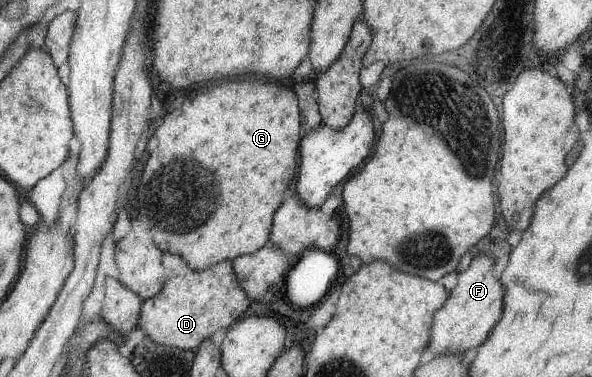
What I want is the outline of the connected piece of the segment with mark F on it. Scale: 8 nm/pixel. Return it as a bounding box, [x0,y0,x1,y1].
[430,252,505,354]

